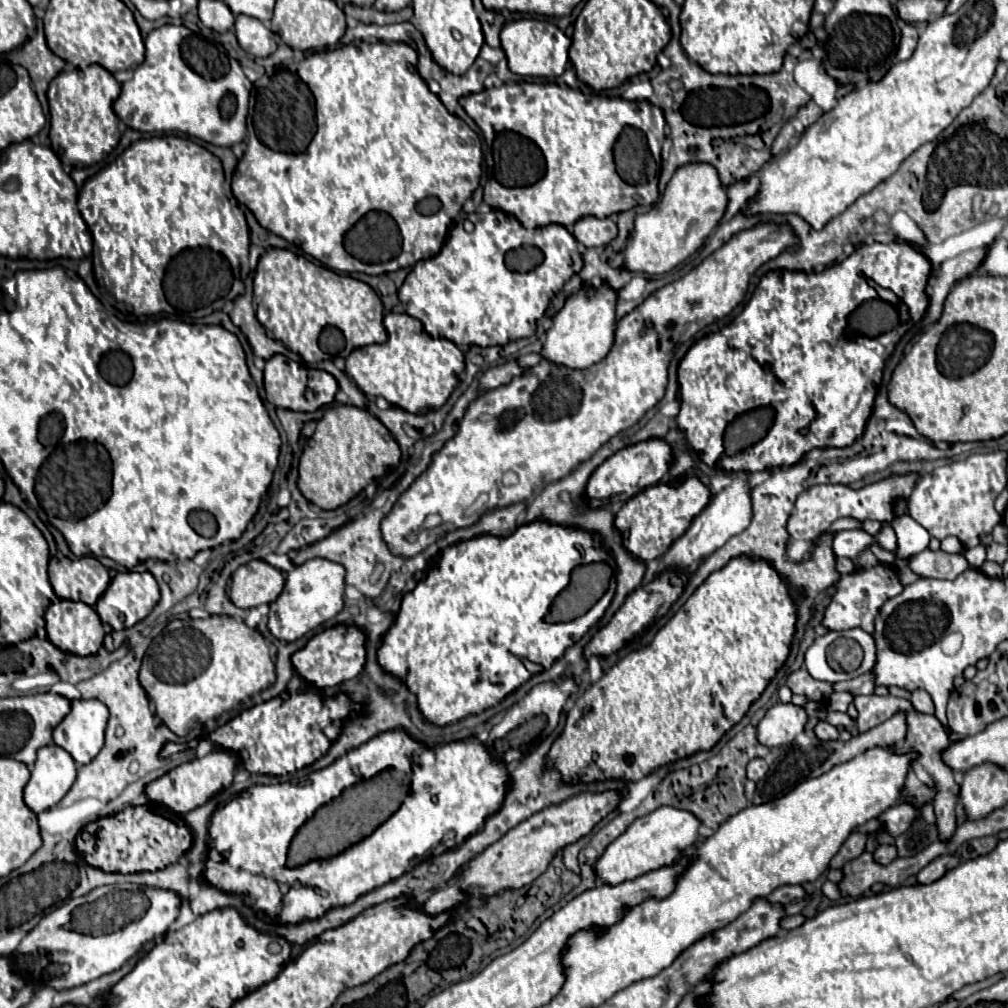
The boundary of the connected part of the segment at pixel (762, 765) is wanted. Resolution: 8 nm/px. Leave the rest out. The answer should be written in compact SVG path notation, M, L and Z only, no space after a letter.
M753 759L753 761L749 761L749 765L747 765L747 777L751 779L751 781L759 781L761 777L765 777L765 773L767 773L767 763L763 761L763 759Z

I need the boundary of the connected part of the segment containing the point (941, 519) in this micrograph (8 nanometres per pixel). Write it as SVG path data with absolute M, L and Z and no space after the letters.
M995 451L985 455L969 455L963 461L955 461L933 469L921 477L909 495L909 515L923 525L931 537L945 539L949 535L959 537L965 548L979 545L981 533L991 533L999 521L999 513L993 503L1007 485L1007 453Z

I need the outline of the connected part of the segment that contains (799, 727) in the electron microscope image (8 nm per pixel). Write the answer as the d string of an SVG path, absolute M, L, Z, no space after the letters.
M793 703L773 705L757 727L757 739L765 747L779 747L791 743L805 727L807 713L805 709Z

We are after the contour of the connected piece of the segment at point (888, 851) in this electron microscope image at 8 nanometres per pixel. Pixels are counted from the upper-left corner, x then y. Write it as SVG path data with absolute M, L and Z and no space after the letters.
M879 845L873 853L875 861L881 865L889 865L897 857L897 847L895 845Z

